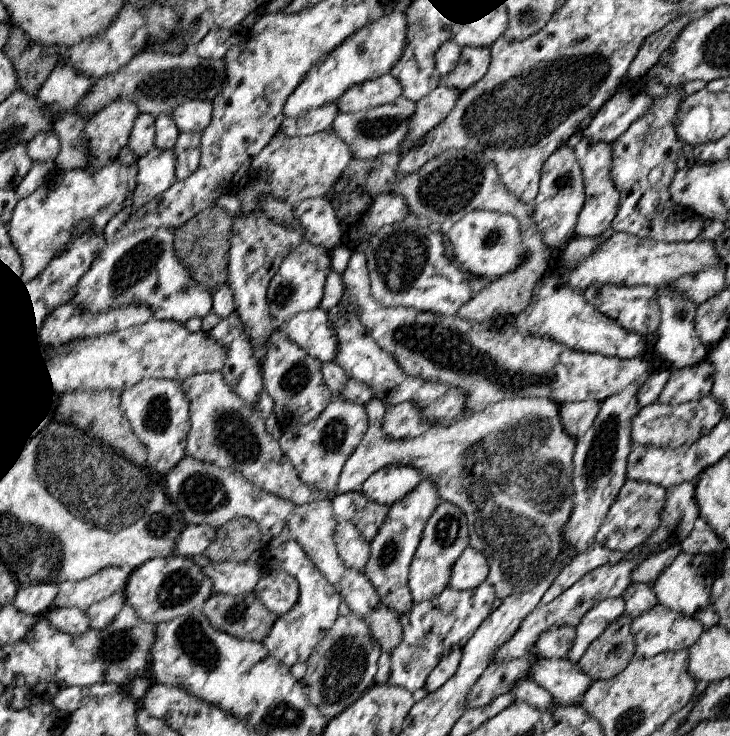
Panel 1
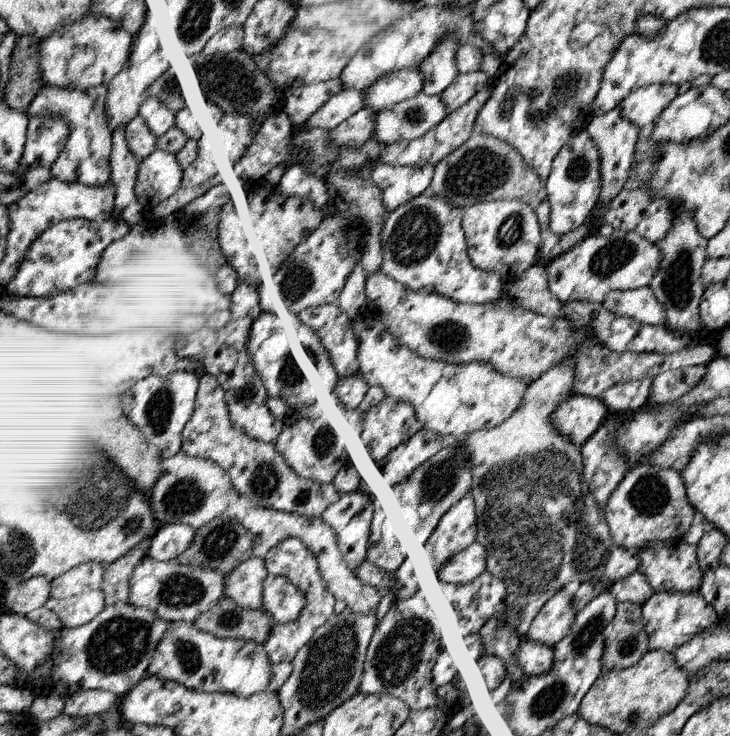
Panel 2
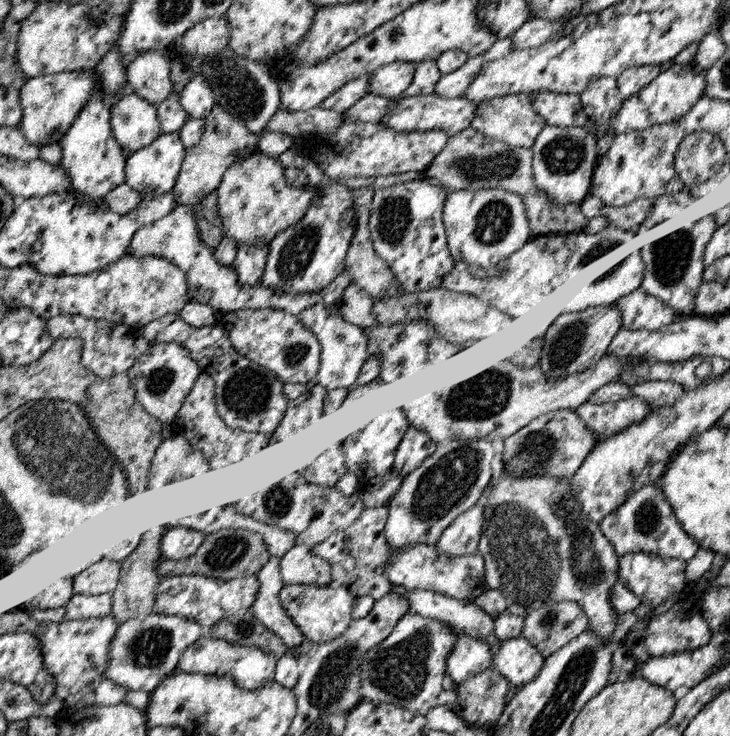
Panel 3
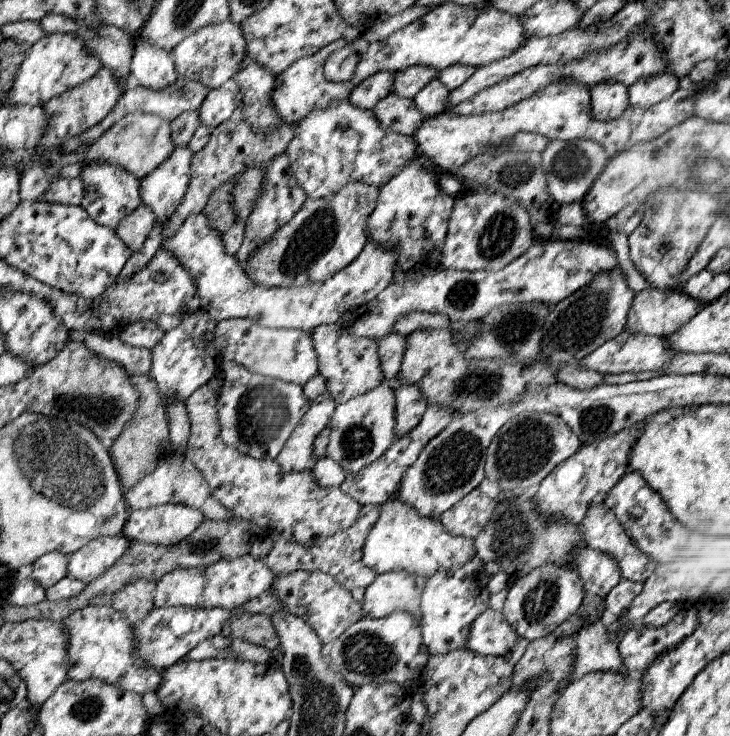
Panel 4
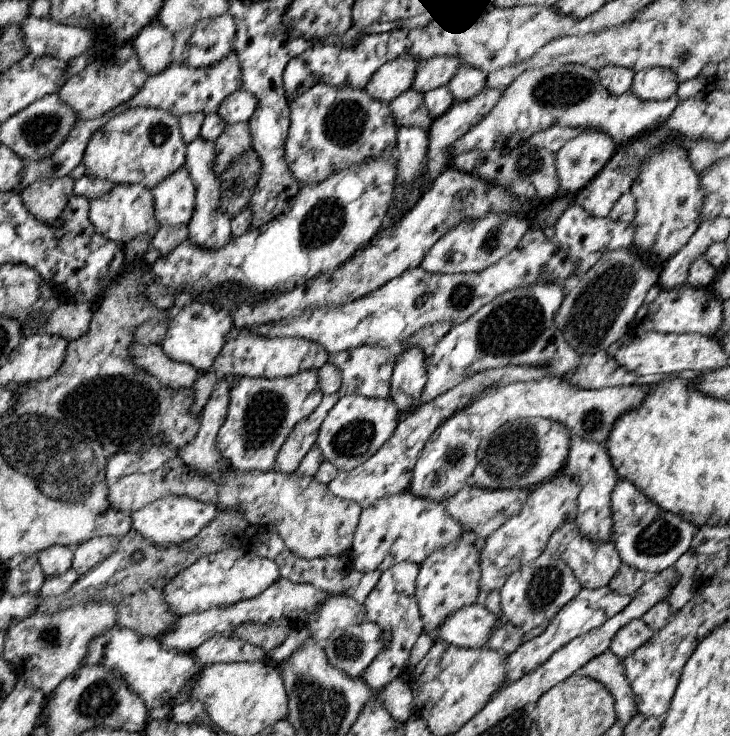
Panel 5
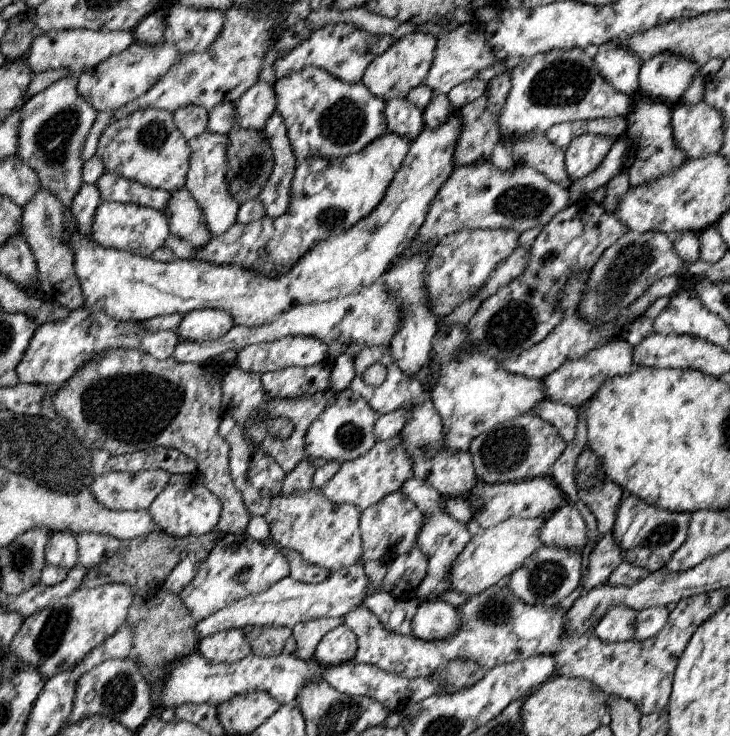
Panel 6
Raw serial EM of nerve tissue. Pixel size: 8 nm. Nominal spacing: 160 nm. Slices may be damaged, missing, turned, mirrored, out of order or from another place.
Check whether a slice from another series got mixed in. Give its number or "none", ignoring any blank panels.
none

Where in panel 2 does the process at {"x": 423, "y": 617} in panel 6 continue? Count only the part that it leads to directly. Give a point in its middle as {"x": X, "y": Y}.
{"x": 536, "y": 659}

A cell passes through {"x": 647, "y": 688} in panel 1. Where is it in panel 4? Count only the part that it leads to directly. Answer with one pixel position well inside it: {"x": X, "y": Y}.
{"x": 600, "y": 704}

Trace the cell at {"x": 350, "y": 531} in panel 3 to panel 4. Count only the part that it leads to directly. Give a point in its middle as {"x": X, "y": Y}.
{"x": 341, "y": 556}

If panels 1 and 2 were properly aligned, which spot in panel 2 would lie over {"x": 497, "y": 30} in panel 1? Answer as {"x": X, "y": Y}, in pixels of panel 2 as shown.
{"x": 509, "y": 25}

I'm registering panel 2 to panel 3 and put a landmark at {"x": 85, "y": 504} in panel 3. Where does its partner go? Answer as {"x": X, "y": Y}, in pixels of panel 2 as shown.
{"x": 85, "y": 523}

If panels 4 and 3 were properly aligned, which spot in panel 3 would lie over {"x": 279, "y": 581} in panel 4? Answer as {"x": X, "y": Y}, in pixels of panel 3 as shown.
{"x": 285, "y": 591}

